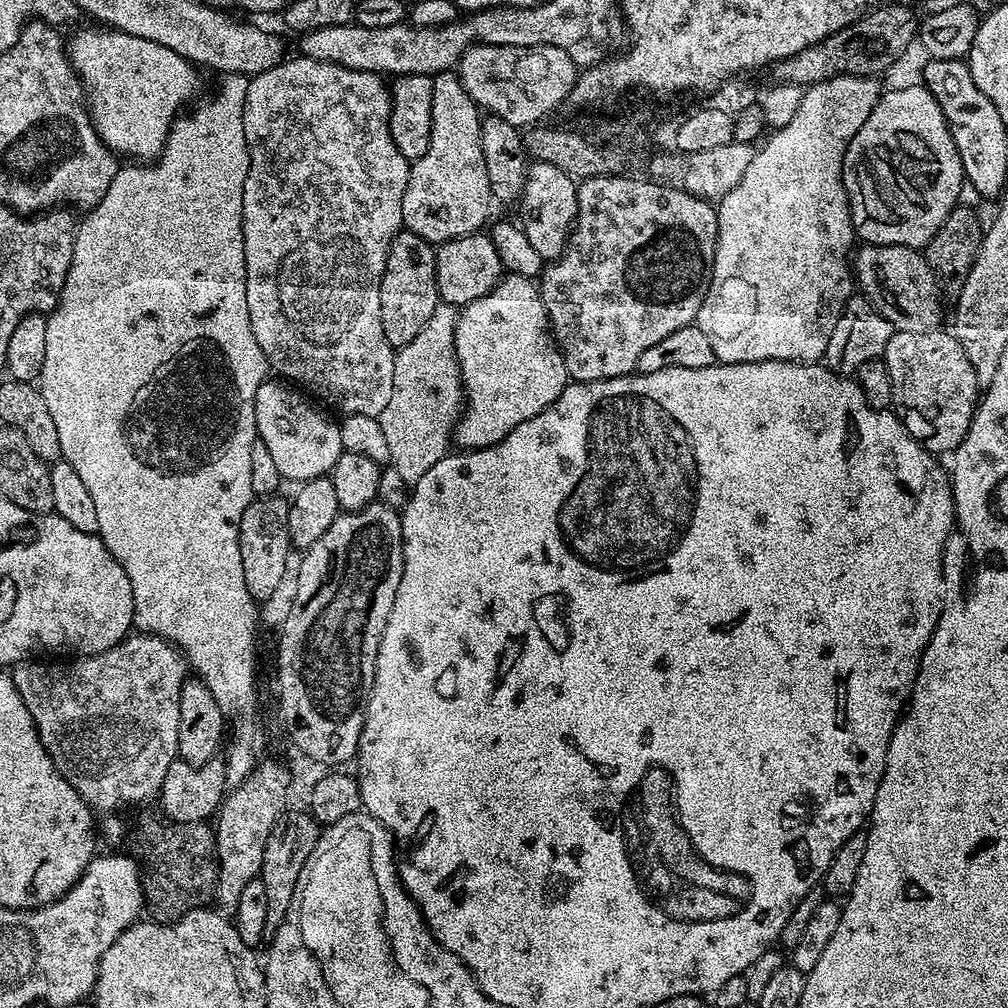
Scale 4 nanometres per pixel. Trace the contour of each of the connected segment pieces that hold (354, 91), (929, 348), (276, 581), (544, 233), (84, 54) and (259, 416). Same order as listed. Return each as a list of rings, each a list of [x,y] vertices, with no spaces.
[[[297,55],[295,59],[285,58],[278,66],[251,77],[246,90],[244,129],[250,154],[248,177],[242,190],[246,310],[250,310],[250,326],[254,330],[254,338],[258,338],[258,346],[262,346],[262,354],[266,354],[269,365],[275,371],[277,368],[285,381],[301,389],[309,388],[304,390],[313,397],[321,396],[326,403],[341,408],[341,413],[379,417],[380,412],[386,410],[386,402],[390,402],[390,390],[394,390],[396,361],[396,352],[390,342],[386,342],[386,330],[382,330],[380,283],[390,242],[404,228],[402,194],[406,194],[410,162],[398,154],[398,146],[394,146],[394,138],[390,138],[388,119],[392,109],[392,94],[383,75],[315,60],[309,56]]]
[[[893,331],[882,357],[890,370],[894,411],[904,421],[906,430],[933,454],[955,453],[970,430],[972,415],[982,395],[982,385],[966,358],[966,350],[951,331]]]
[[[273,494],[270,496],[262,496],[259,498],[254,498],[246,506],[246,510],[242,510],[242,518],[240,519],[240,553],[242,554],[242,578],[246,578],[246,590],[250,590],[252,599],[257,602],[263,602],[263,600],[268,600],[280,587],[284,584],[284,575],[288,572],[288,552],[293,551],[292,539],[290,538],[290,530],[288,529],[288,506],[289,501],[287,499],[283,500],[283,495]]]
[[[538,160],[528,165],[526,182],[518,201],[518,220],[526,238],[530,238],[530,246],[538,250],[538,254],[545,262],[557,260],[568,244],[568,235],[576,222],[577,187],[577,181],[558,170],[558,166],[550,166],[550,162]]]
[[[84,28],[74,33],[72,40],[70,36],[66,44],[68,60],[84,86],[92,124],[104,145],[121,157],[155,161],[179,108],[199,90],[201,73],[186,58],[158,46],[158,42],[115,30],[100,31],[104,32]]]
[[[275,379],[264,380],[262,386],[258,386],[258,394],[254,398],[257,437],[264,443],[266,450],[270,450],[285,481],[303,482],[329,475],[334,462],[338,462],[340,455],[345,452],[339,423],[335,419],[332,421],[326,413],[319,412],[307,395]]]

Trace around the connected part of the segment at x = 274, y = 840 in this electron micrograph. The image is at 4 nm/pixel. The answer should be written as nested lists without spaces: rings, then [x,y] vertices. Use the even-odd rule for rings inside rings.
[[[289,811],[276,819],[274,830],[266,842],[266,854],[262,854],[258,877],[262,886],[266,886],[266,922],[269,929],[282,926],[282,918],[286,918],[286,910],[290,910],[290,901],[294,898],[294,886],[298,886],[298,874],[302,874],[302,866],[306,858],[310,858],[321,831],[321,825],[308,812]]]

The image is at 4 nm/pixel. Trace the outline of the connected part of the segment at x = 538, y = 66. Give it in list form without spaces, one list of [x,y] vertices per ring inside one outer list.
[[[474,44],[458,65],[458,75],[466,92],[485,113],[506,118],[517,126],[536,126],[561,103],[567,101],[576,84],[575,62],[558,46],[494,46]]]

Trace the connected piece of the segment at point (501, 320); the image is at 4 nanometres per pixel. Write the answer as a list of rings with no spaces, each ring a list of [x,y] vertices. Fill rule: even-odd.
[[[505,275],[490,294],[459,309],[456,357],[460,360],[466,411],[456,421],[454,440],[464,450],[502,442],[514,426],[542,414],[570,382],[537,281],[527,276]]]

